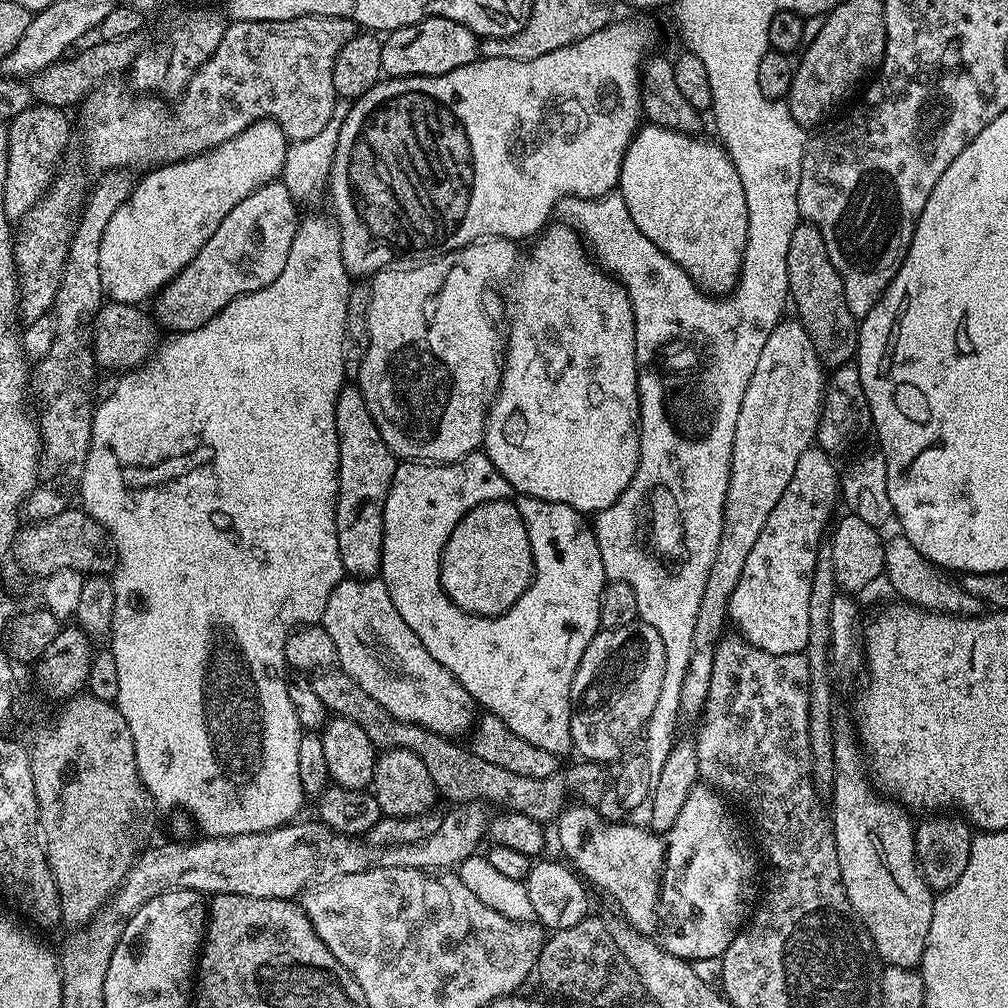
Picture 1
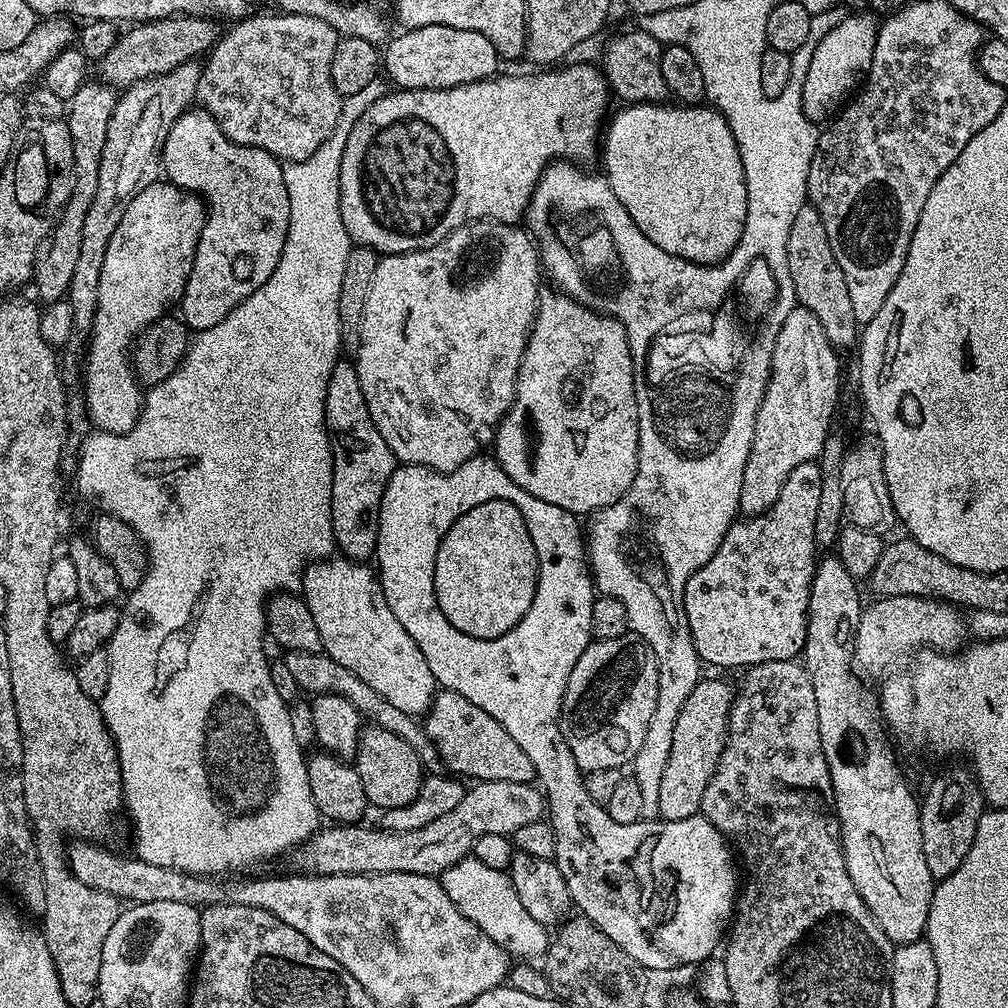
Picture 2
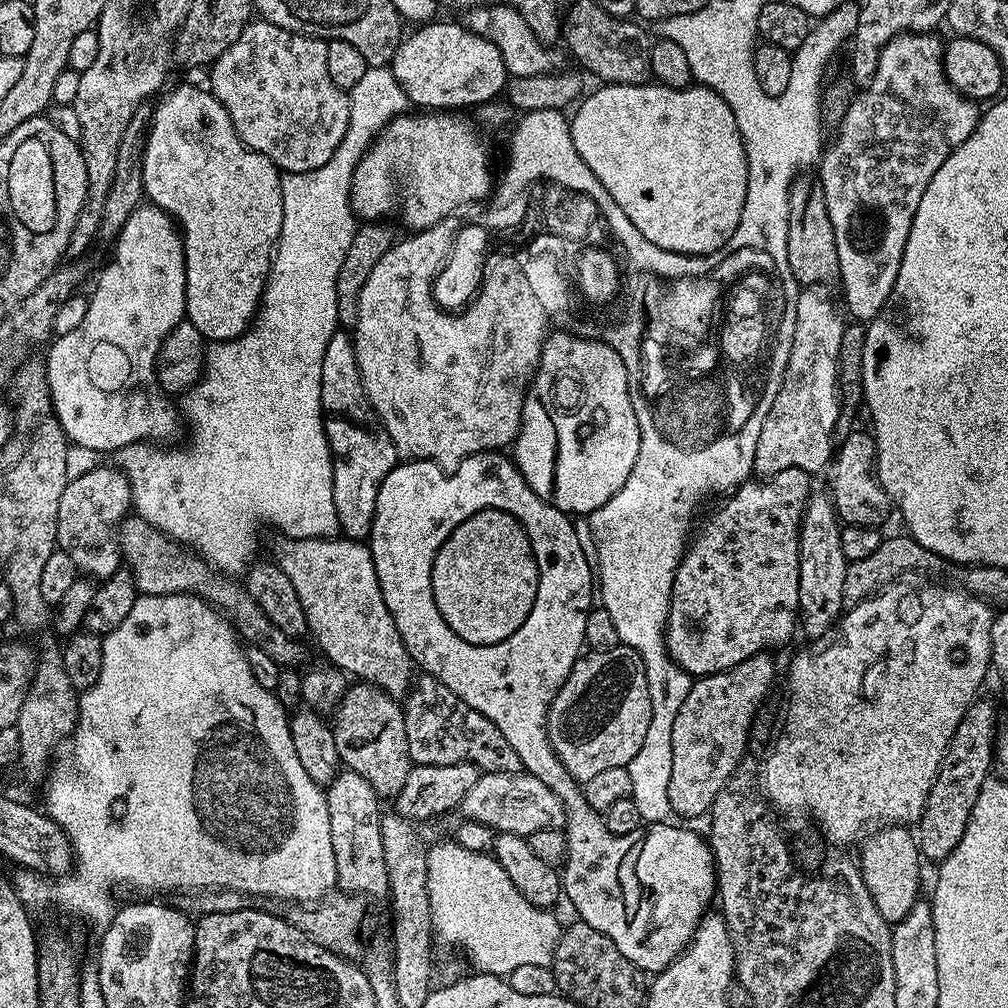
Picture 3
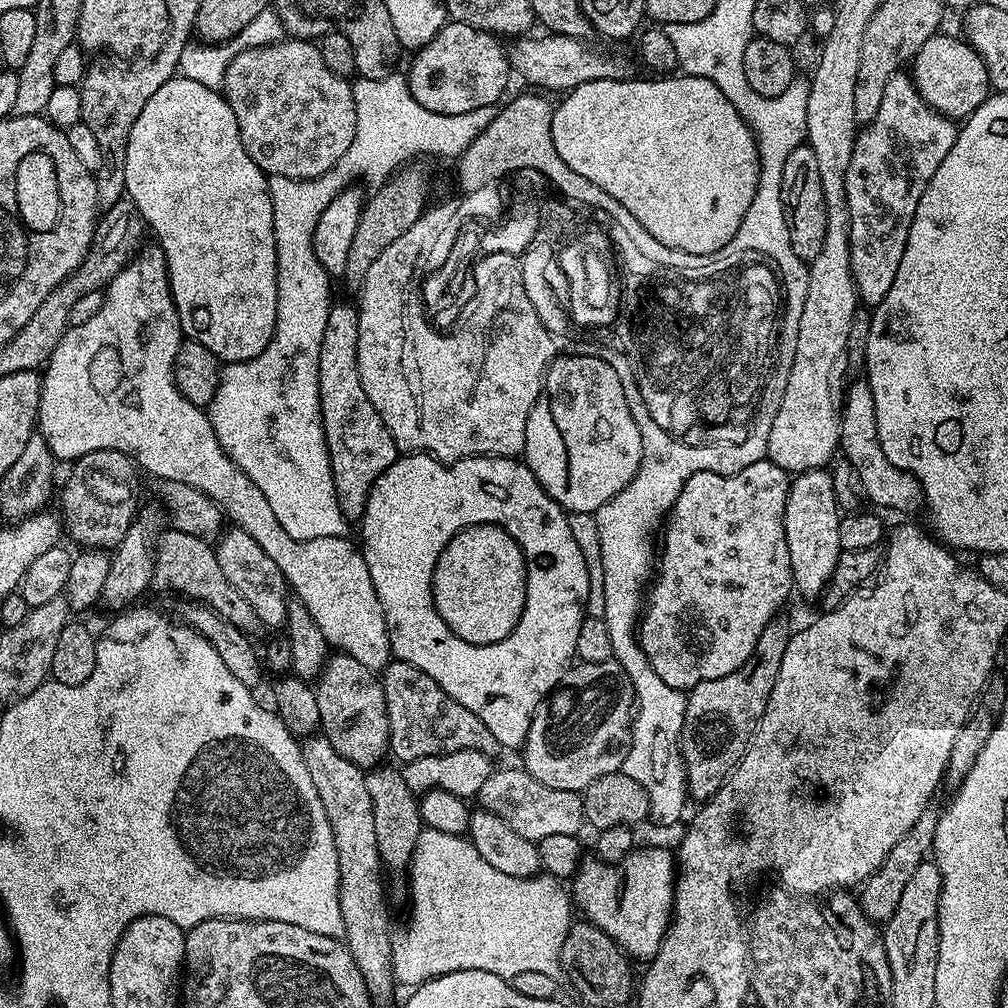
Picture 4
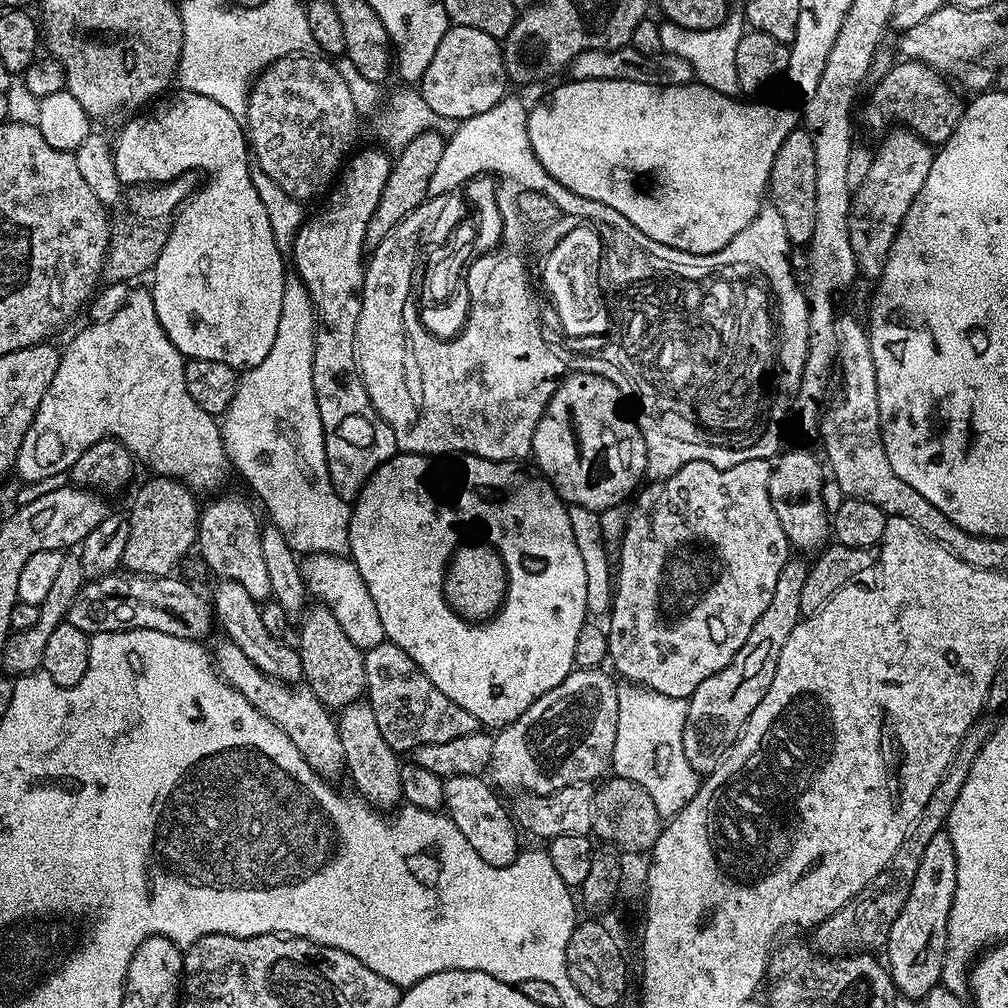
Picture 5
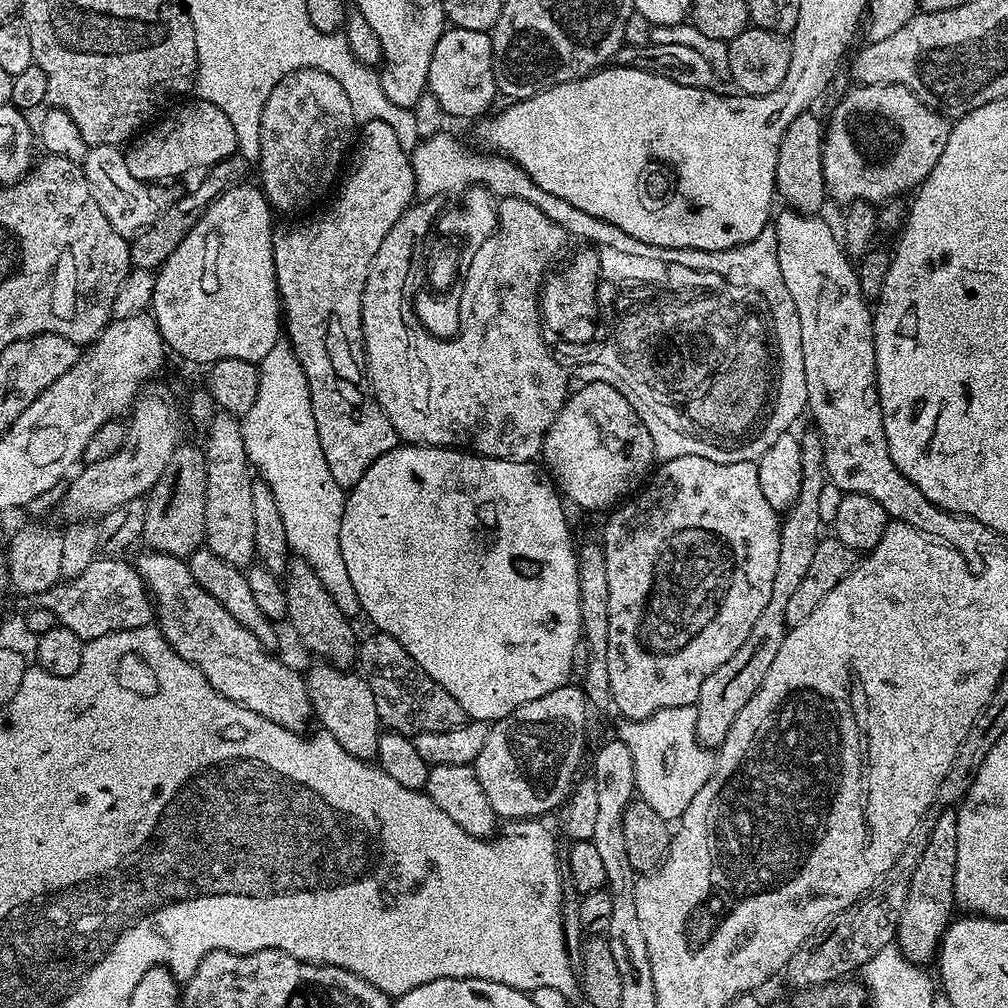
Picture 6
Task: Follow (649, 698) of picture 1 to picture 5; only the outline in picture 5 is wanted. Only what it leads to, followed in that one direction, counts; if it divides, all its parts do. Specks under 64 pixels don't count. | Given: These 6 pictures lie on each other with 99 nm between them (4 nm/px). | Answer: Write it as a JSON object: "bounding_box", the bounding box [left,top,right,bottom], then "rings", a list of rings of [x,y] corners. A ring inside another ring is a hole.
{"bounding_box":[490,667,618,796],"rings":[[[603,667],[576,668],[566,679],[558,682],[554,690],[542,694],[542,698],[538,698],[538,702],[534,702],[534,706],[522,714],[522,718],[495,733],[490,776],[501,789],[523,789],[534,796],[545,796],[571,784],[599,781],[609,771],[618,730],[618,684],[604,671]]]}

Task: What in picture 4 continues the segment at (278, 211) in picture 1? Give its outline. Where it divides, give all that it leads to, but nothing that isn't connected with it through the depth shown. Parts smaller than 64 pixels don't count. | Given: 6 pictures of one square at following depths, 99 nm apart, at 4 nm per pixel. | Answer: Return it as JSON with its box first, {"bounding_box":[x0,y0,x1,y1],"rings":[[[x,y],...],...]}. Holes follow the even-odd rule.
{"bounding_box":[124,74,278,364],"rings":[[[179,74],[171,76],[154,94],[150,94],[150,102],[142,106],[142,114],[134,122],[128,135],[128,145],[124,151],[124,191],[127,199],[140,212],[145,225],[156,235],[155,243],[164,251],[168,267],[168,281],[174,298],[174,306],[178,310],[180,331],[185,337],[210,350],[224,364],[237,364],[258,358],[262,350],[272,340],[276,329],[278,314],[278,266],[276,265],[276,243],[274,242],[274,206],[270,202],[268,176],[246,154],[246,146],[242,146],[242,134],[238,130],[238,118],[234,118],[234,110],[230,110],[227,100],[217,89],[202,86],[202,82],[194,82],[194,78],[186,78]]]}

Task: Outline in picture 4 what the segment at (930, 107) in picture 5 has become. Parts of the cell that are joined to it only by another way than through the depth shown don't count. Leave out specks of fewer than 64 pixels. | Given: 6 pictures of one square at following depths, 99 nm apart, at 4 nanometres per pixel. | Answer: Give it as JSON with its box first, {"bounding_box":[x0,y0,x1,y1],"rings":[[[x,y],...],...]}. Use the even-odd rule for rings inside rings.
{"bounding_box":[910,34,990,122],"rings":[[[935,34],[924,43],[910,61],[910,75],[918,94],[935,112],[941,112],[953,122],[963,122],[990,95],[988,71],[984,60],[971,44],[952,36]]]}

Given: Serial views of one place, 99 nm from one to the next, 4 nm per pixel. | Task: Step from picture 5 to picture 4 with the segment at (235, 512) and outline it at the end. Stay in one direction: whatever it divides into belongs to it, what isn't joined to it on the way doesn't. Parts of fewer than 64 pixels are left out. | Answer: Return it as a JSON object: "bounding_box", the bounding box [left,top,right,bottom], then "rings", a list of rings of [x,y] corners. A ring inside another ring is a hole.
{"bounding_box":[214,526,290,629],"rings":[[[235,526],[229,529],[229,532],[225,531],[214,544],[218,566],[222,566],[226,579],[234,582],[238,594],[242,594],[242,598],[246,598],[246,602],[254,606],[254,614],[258,614],[265,629],[283,629],[288,622],[290,589],[282,570],[278,570],[278,565],[263,552],[258,542],[254,542],[254,538],[250,538],[250,534],[246,534],[246,530]]]}

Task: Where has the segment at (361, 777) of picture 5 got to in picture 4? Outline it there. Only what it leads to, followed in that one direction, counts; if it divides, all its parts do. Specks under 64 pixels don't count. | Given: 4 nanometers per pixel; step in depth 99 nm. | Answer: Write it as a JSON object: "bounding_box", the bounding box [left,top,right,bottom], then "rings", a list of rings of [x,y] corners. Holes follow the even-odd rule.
{"bounding_box":[366,765,424,870],"rings":[[[379,765],[366,774],[366,790],[374,806],[374,836],[380,861],[387,869],[400,870],[411,863],[413,850],[416,849],[424,825],[417,795],[410,790],[397,767],[386,765]]]}

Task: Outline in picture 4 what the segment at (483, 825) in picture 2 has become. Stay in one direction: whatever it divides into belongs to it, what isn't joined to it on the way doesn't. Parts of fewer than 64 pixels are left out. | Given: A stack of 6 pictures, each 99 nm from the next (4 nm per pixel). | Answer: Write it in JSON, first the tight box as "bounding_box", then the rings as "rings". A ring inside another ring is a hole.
{"bounding_box":[478,767,584,842],"rings":[[[497,767],[486,778],[478,797],[479,807],[498,814],[513,828],[522,834],[522,838],[530,838],[539,842],[542,838],[554,834],[577,835],[584,824],[584,799],[578,792],[570,790],[554,790],[542,782],[538,782],[523,767]]]}

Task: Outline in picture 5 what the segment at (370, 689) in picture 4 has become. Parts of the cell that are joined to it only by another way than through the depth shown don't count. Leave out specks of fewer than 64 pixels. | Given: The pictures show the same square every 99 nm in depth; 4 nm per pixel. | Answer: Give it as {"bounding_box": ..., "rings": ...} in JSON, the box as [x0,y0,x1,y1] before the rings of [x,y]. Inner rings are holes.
{"bounding_box":[298,602,366,710],"rings":[[[319,602],[307,609],[299,624],[298,651],[304,671],[303,683],[329,710],[341,710],[348,704],[357,703],[366,692],[366,666],[362,649],[346,638],[338,618],[334,618],[334,614],[330,614],[330,610]]]}

